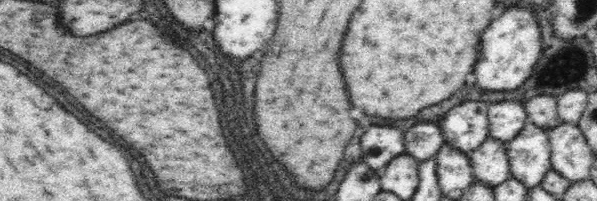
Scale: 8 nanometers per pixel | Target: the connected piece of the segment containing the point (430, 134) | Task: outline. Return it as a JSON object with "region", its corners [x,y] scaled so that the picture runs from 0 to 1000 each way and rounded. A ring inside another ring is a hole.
{"region":[[[714,602],[690,622],[677,672],[677,756],[700,801],[727,786],[745,716],[734,607]]]}

